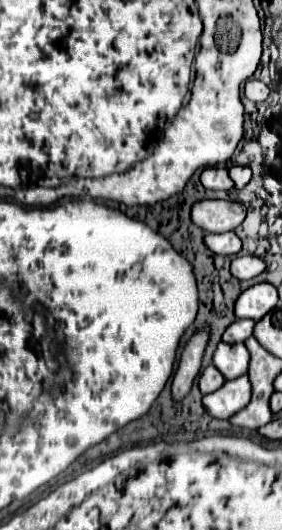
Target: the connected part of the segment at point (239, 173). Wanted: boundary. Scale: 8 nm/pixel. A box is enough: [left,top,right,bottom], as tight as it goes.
[229,165,251,189]

